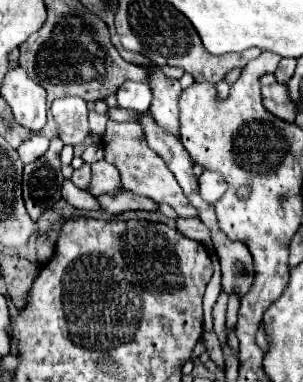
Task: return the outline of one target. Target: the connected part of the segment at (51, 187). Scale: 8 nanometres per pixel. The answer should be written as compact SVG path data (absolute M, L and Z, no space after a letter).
M56 137L50 141L50 149L44 157L36 159L30 165L24 165L24 203L34 221L38 221L44 211L52 209L56 201L62 199L60 189L64 177L60 173L60 151L64 143Z

